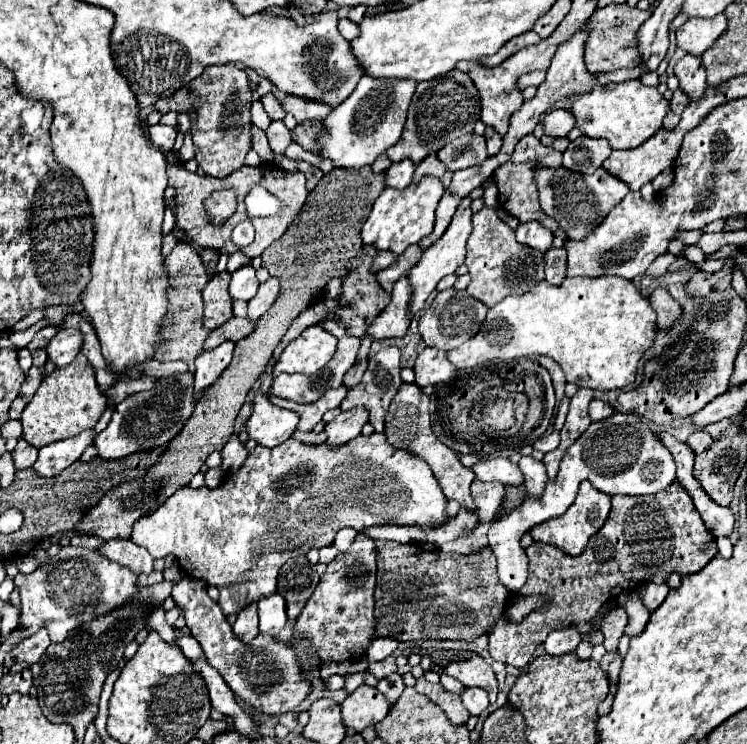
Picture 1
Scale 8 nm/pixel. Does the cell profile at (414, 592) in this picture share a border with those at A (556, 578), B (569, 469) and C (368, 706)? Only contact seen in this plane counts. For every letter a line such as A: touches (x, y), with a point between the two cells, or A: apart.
A: touches (495, 623)
B: touches (496, 570)
C: apart

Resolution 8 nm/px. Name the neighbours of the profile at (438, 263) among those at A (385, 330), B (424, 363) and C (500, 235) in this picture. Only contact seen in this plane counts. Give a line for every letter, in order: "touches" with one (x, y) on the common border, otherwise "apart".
A: touches (409, 294)
B: apart
C: touches (468, 237)

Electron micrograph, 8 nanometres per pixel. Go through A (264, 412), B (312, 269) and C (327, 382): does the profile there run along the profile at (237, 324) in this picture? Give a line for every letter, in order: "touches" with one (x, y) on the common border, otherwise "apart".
A: apart
B: touches (249, 334)
C: apart

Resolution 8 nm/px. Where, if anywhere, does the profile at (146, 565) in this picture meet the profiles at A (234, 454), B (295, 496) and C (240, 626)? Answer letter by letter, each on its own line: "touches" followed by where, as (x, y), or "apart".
A: apart
B: touches (143, 547)
C: apart

